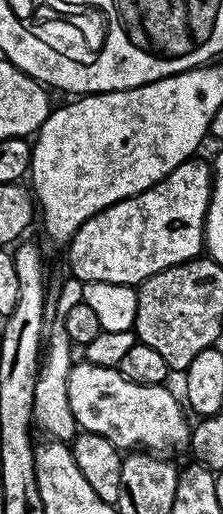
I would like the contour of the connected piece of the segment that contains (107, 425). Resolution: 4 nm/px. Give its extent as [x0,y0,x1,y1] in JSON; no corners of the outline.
[70,360,192,454]

